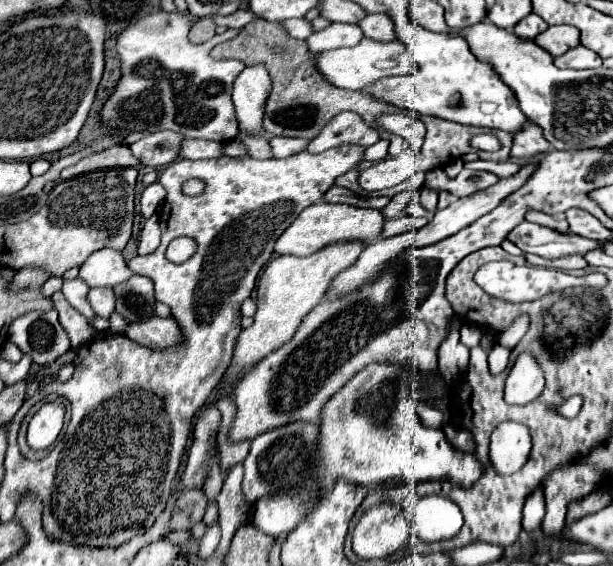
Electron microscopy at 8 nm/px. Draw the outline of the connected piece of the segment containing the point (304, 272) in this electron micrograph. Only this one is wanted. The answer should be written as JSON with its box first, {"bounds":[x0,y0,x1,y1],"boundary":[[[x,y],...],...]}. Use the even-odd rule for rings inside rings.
{"bounds":[224,241,366,383],"boundary":[[[338,241],[332,245],[322,247],[320,251],[308,255],[308,257],[296,257],[296,255],[276,255],[270,259],[266,265],[260,283],[256,287],[256,315],[254,323],[248,329],[242,329],[238,341],[236,341],[236,351],[232,365],[226,373],[224,383],[232,381],[238,377],[238,373],[248,371],[256,361],[284,345],[298,329],[300,321],[304,319],[306,313],[310,313],[320,299],[324,297],[332,277],[352,265],[356,257],[362,253],[366,245],[360,241]]]}

